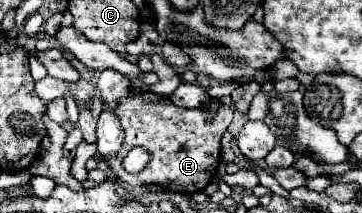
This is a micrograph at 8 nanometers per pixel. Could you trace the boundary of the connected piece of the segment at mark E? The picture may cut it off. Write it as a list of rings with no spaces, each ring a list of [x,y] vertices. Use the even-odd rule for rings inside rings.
[[[104,70],[98,80],[98,90],[102,94],[104,106],[114,106],[118,102],[116,114],[124,128],[124,144],[118,150],[112,160],[106,160],[112,172],[118,180],[130,186],[146,186],[146,184],[158,184],[166,190],[182,192],[182,194],[194,194],[204,190],[218,172],[218,160],[220,160],[220,138],[226,132],[226,128],[232,122],[232,108],[222,106],[214,120],[206,120],[208,112],[202,108],[178,108],[168,98],[158,94],[134,94],[130,92],[130,82],[126,76],[122,76],[116,70]],[[132,148],[144,148],[150,154],[150,162],[146,164],[144,172],[128,174],[122,168],[122,160]]]

